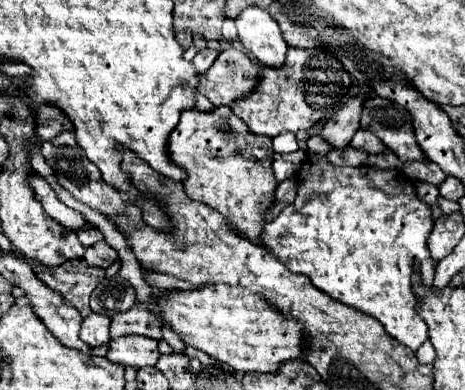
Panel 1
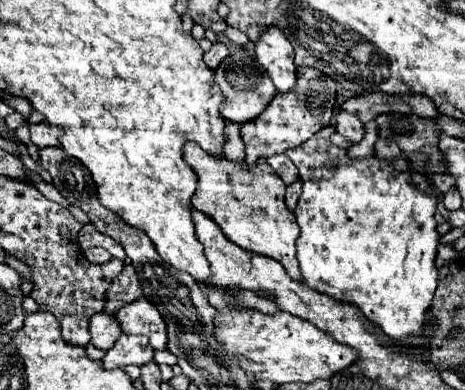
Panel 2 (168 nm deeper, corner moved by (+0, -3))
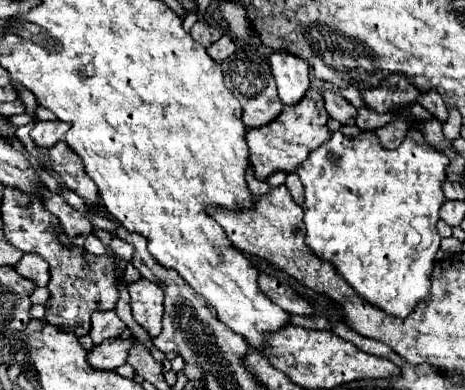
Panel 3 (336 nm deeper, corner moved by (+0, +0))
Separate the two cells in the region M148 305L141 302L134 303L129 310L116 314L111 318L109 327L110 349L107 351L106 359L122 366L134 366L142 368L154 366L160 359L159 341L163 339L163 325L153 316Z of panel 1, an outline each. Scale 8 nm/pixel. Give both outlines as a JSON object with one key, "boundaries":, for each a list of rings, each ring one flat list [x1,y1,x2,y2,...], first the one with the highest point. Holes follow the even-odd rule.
{"boundaries":[[[141,302,134,303,129,310,116,314,111,318,109,335,111,339,121,336,140,335,153,340,163,339,163,325,153,316,148,305]],[[132,335,121,336,110,340,110,349,106,359,122,366,142,368,154,366,160,359,159,340,147,336]]]}

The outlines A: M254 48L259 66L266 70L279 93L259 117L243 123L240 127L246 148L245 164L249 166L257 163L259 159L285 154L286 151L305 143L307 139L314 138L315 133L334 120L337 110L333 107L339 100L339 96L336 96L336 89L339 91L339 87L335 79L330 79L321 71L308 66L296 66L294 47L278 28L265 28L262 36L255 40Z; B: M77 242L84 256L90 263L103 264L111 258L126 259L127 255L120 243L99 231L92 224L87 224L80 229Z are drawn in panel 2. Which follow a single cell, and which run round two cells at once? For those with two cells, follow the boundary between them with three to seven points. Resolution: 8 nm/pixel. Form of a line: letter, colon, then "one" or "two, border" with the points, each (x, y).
A: two, border (298, 68), (293, 87), (285, 92), (279, 92)
B: two, border (83, 250), (92, 245), (101, 246), (112, 257)

